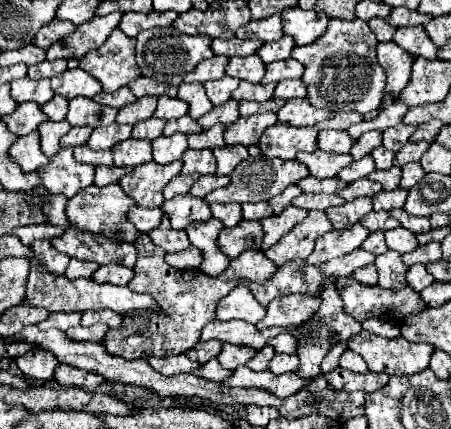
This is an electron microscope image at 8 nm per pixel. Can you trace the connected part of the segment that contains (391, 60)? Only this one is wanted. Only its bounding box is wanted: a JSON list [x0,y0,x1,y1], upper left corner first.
[378,42,412,100]

